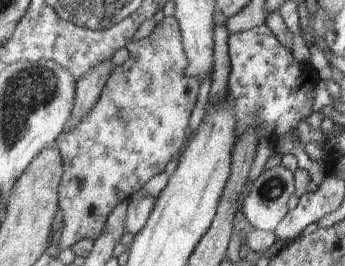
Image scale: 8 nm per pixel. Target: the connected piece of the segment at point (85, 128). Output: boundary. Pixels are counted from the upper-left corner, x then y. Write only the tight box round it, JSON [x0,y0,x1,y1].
[54,16,199,249]

